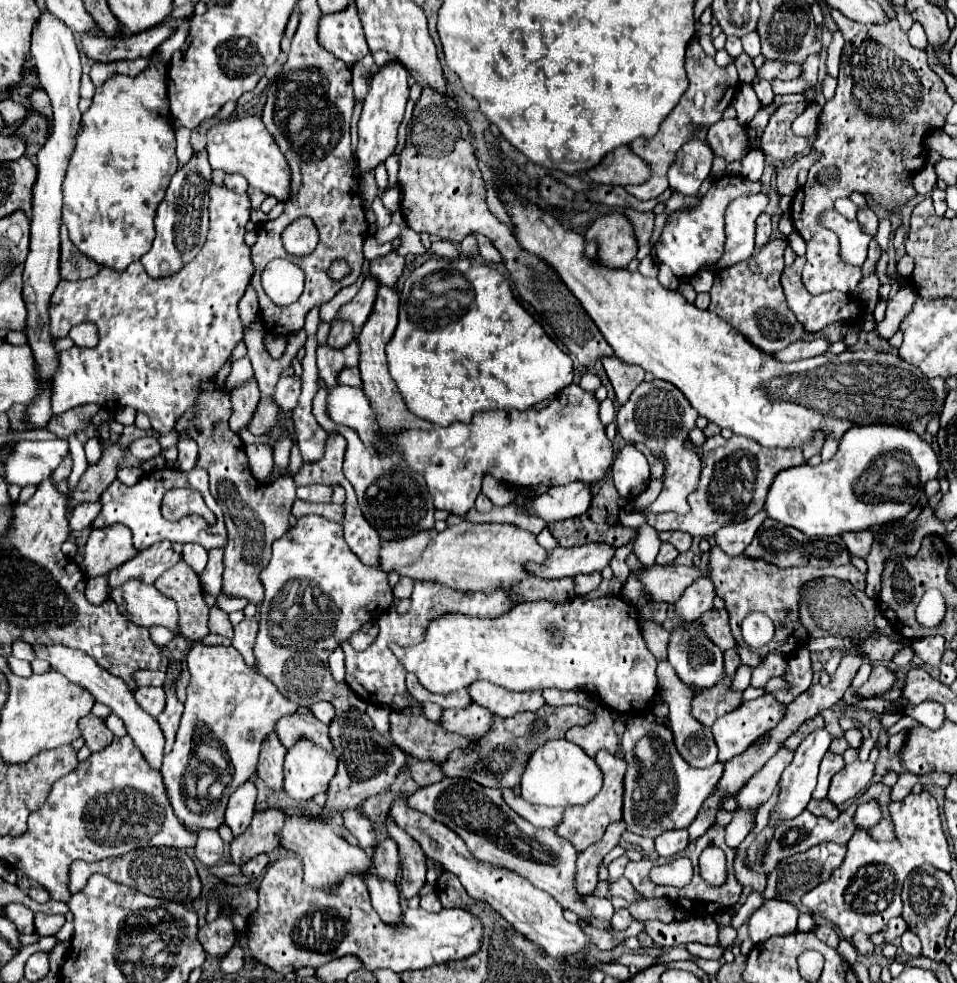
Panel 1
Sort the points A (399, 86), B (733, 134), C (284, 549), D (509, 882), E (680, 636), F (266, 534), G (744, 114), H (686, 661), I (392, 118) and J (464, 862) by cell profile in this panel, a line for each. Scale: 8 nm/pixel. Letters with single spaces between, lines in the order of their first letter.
A I
B
C
D J
E H
F
G

